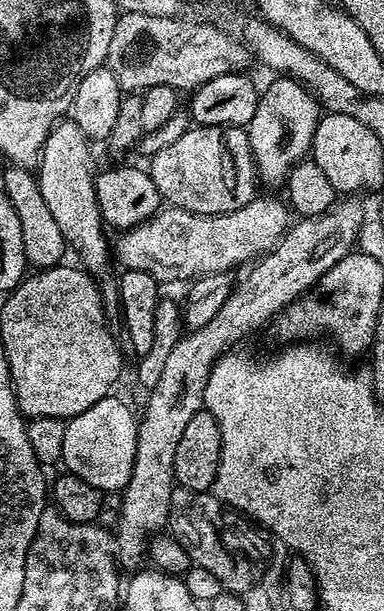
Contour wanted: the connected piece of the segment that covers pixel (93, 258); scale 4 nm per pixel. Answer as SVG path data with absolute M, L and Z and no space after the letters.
M62 118L54 124L53 129L49 131L49 136L45 144L41 147L39 159L41 165L35 168L37 185L43 194L43 202L47 202L47 210L55 217L55 222L59 230L63 230L63 238L70 249L77 251L80 263L86 272L98 274L111 264L111 240L105 237L107 233L106 225L101 218L99 202L97 201L97 182L95 179L95 167L93 168L93 156L89 153L91 147L90 141L79 130L79 126L71 118Z

